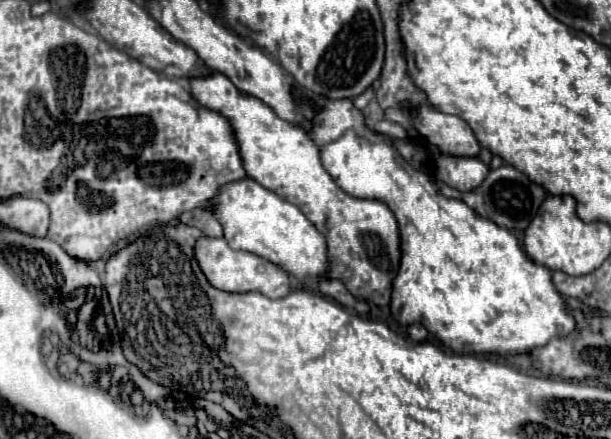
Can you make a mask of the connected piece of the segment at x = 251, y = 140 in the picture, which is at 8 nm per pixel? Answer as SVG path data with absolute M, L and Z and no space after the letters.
M211 70L209 78L189 78L189 94L199 106L215 110L229 120L249 178L295 204L321 230L327 240L327 276L341 280L355 298L387 306L391 280L399 270L401 258L399 228L391 210L379 200L361 200L343 192L323 168L319 148L307 132L281 120L259 98L237 90L225 74Z

